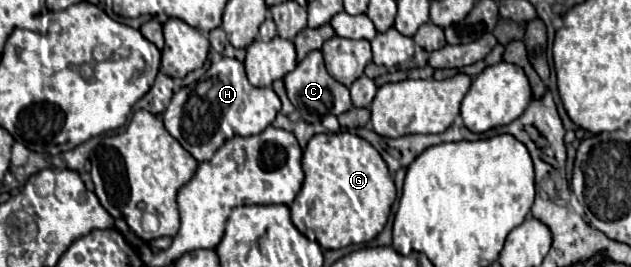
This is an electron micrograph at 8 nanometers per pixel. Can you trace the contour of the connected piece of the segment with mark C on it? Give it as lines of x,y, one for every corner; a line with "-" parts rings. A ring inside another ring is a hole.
311,51
303,61
299,61
299,65
291,73
285,75
283,81
291,103
299,111
301,119
305,119
307,123
319,123
325,115
341,115
351,107
349,89
345,85
339,85
339,81
335,81
327,73
321,51

